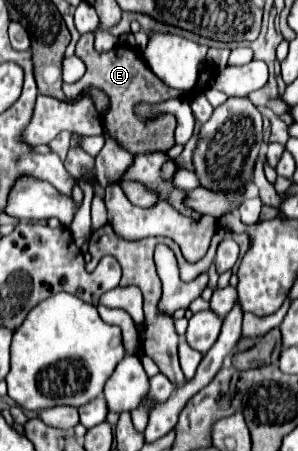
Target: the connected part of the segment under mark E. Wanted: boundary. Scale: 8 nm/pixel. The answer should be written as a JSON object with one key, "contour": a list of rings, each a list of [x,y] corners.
{"contour":[[[84,34],[84,36],[80,36],[80,40],[76,44],[74,54],[84,60],[86,74],[76,84],[64,84],[64,94],[66,94],[68,100],[80,98],[90,88],[102,90],[110,98],[110,106],[108,106],[106,116],[104,116],[106,128],[132,154],[164,152],[170,146],[174,146],[174,131],[177,125],[175,116],[166,114],[166,116],[160,116],[156,120],[150,120],[150,122],[142,124],[134,116],[134,104],[138,104],[142,100],[146,100],[146,102],[164,102],[168,98],[180,98],[182,92],[176,92],[174,88],[168,88],[160,78],[156,78],[154,72],[138,56],[138,52],[128,48],[126,44],[120,44],[116,48],[112,48],[110,52],[98,54],[92,46],[92,34]]]}

